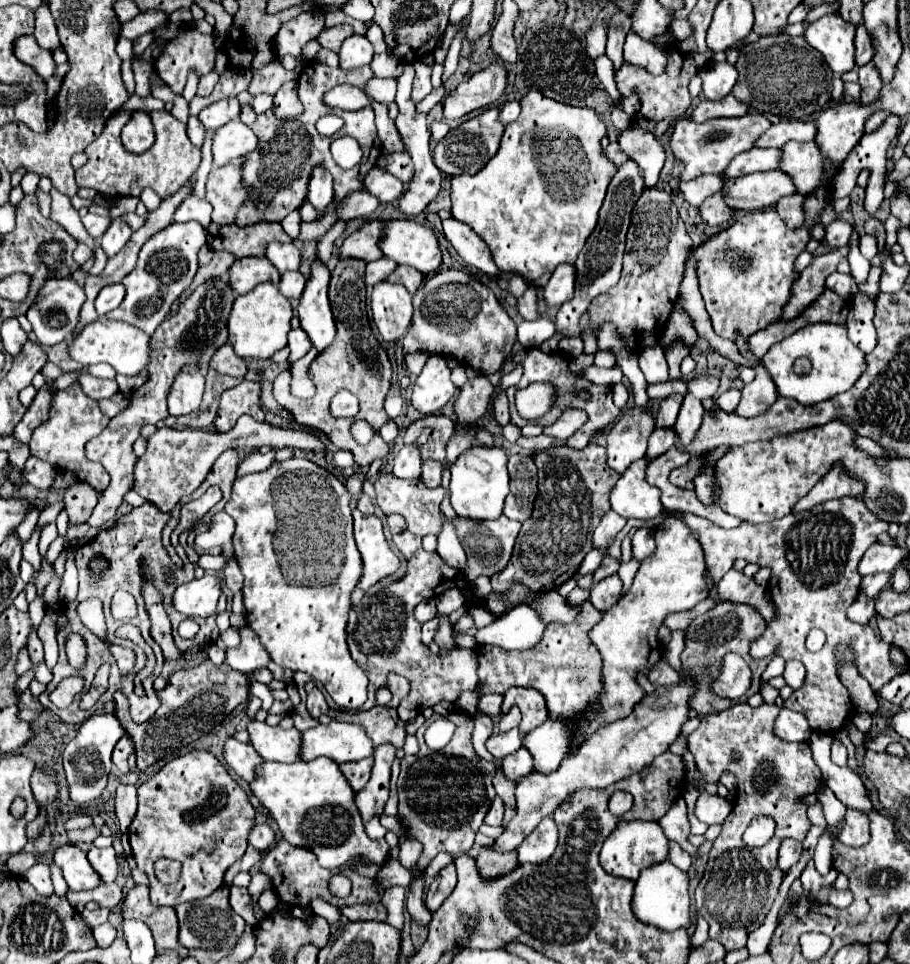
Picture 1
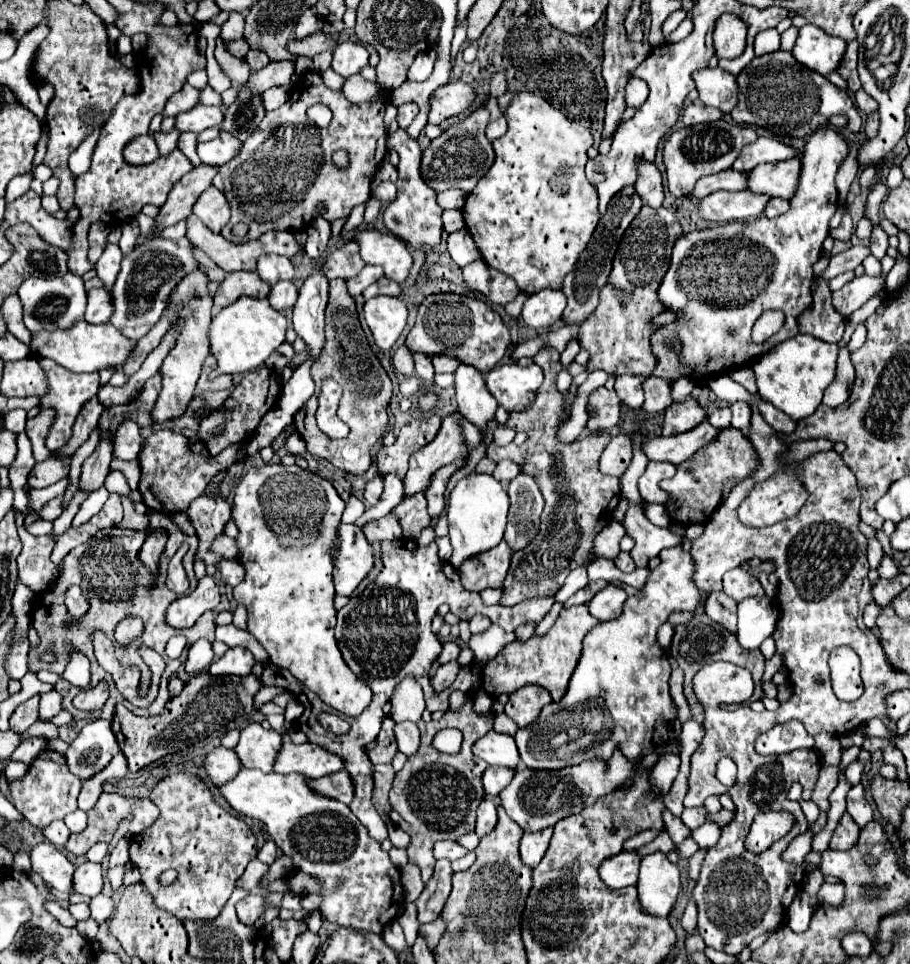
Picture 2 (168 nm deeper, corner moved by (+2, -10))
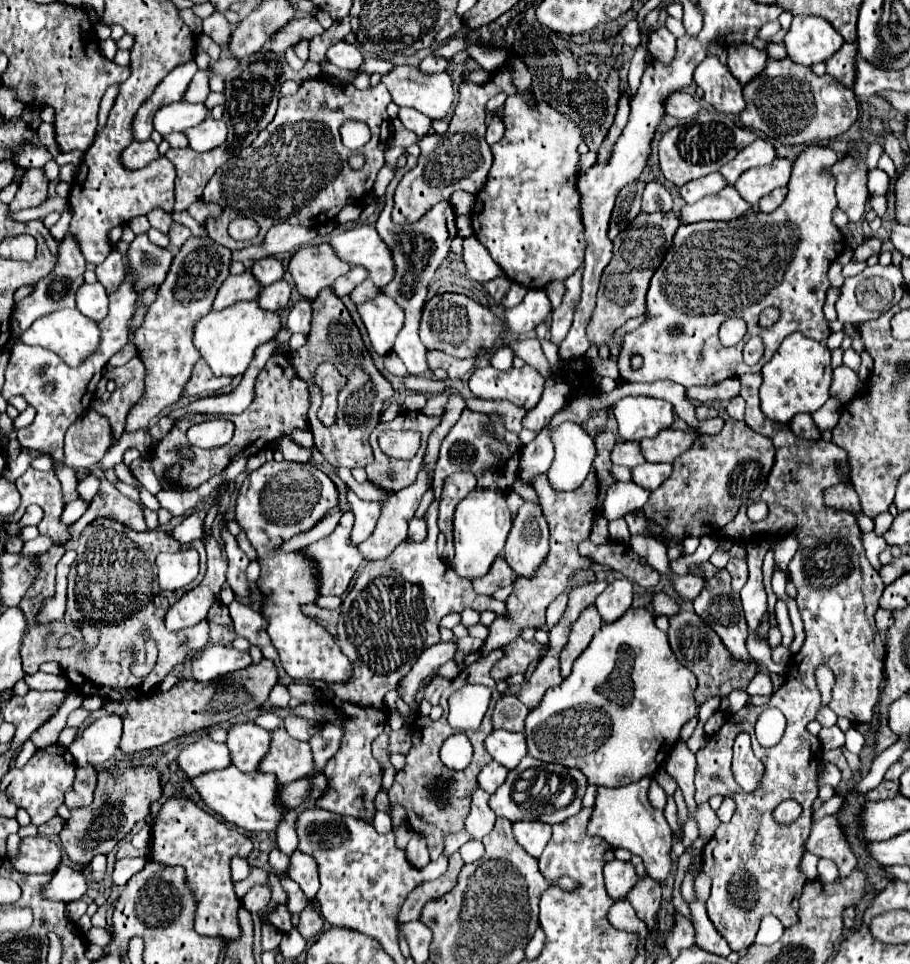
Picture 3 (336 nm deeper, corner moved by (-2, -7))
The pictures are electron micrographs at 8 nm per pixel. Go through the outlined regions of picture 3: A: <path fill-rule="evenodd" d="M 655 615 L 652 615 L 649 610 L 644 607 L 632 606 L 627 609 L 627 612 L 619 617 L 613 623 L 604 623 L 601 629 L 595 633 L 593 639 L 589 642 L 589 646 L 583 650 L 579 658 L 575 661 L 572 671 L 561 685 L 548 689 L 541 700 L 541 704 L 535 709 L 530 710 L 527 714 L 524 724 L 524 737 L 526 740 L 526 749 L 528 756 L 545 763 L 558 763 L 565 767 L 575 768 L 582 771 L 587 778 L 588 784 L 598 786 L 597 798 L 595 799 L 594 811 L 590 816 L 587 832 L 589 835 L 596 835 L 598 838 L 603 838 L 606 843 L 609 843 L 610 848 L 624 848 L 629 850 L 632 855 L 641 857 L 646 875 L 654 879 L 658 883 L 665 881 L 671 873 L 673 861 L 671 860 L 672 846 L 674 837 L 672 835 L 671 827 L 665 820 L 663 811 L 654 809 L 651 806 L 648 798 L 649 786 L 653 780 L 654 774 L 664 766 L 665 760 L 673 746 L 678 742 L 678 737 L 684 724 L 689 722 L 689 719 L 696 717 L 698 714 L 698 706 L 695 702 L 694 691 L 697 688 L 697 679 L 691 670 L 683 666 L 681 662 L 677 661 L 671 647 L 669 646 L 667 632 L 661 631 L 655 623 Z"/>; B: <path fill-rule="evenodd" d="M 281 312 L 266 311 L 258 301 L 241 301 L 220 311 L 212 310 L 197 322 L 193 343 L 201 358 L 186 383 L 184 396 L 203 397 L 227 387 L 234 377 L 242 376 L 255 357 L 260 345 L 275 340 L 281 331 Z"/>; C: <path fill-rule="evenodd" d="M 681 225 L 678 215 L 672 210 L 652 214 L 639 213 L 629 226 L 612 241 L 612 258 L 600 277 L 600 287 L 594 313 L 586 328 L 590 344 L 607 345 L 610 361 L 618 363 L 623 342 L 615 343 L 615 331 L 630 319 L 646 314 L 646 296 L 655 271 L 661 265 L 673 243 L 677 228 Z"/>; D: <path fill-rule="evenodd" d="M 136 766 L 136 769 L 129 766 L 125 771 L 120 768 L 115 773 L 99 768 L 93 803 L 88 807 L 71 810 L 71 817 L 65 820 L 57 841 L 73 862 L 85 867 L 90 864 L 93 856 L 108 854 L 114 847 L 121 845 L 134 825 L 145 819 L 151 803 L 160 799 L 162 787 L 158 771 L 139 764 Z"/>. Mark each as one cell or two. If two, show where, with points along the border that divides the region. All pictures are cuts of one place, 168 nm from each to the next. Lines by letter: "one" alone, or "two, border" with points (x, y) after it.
A: two, border (651, 777), (644, 776), (621, 786), (598, 786)
B: two, border (201, 358), (216, 376), (230, 375), (233, 377)
C: one
D: one

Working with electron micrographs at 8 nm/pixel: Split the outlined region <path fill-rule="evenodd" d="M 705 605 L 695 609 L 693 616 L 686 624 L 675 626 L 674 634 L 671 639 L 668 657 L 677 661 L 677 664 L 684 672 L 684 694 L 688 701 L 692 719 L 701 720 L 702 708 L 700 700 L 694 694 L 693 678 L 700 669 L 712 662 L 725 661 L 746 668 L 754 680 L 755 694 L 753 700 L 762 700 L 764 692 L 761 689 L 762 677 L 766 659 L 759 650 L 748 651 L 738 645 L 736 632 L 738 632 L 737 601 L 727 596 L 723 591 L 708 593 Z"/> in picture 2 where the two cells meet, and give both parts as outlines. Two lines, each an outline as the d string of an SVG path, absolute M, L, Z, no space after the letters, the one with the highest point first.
M723 591L708 593L702 610L717 625L722 626L730 634L738 632L737 601Z
M701 607L695 609L689 622L675 626L668 657L675 659L684 672L684 694L686 694L688 705L692 713L692 719L701 720L702 718L700 700L697 698L697 695L694 694L693 678L696 677L696 674L702 667L709 665L712 662L725 661L746 668L749 670L749 673L754 680L755 694L753 694L753 700L762 700L762 697L764 696L764 692L761 689L761 682L766 659L761 651L748 651L742 649L742 646L737 643L736 635L730 634L725 628L714 623Z

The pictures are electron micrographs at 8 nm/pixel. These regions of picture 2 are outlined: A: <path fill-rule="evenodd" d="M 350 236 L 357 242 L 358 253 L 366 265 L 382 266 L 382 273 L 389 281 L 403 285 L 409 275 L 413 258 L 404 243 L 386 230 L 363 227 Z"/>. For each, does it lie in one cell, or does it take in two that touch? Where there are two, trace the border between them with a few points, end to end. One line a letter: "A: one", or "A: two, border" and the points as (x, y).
A: one

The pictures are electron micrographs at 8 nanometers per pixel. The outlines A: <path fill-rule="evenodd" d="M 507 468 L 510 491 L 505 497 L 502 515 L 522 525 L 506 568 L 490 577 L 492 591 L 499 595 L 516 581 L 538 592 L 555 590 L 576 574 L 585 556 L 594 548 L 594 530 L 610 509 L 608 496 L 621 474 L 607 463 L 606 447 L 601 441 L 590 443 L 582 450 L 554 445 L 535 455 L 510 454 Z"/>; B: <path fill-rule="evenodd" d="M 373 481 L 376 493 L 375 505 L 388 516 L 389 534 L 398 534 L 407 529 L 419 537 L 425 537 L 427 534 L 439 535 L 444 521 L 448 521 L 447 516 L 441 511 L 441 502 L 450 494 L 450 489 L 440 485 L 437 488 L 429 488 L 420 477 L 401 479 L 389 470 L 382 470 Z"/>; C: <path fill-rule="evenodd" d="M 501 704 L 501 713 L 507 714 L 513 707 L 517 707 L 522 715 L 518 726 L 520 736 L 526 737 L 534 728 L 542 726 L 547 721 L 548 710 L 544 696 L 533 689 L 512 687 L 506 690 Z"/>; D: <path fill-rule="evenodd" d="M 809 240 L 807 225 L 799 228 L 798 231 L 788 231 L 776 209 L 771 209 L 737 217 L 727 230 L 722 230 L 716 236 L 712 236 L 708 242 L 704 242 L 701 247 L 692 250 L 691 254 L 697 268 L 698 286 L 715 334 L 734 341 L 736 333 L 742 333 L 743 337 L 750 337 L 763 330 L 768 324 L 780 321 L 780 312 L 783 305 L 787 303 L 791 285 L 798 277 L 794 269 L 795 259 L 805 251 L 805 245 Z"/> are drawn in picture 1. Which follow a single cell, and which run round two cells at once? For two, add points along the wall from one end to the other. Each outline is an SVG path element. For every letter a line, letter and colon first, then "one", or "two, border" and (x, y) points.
A: two, border (534, 455), (533, 461), (537, 469), (537, 492), (530, 515), (521, 521)
B: two, border (388, 516), (391, 513), (399, 514), (406, 522), (406, 528)
C: one
D: one

